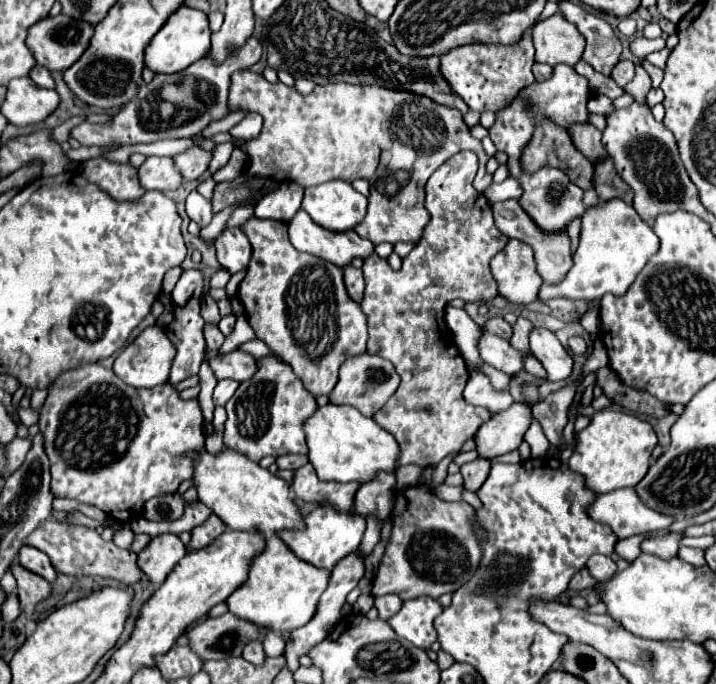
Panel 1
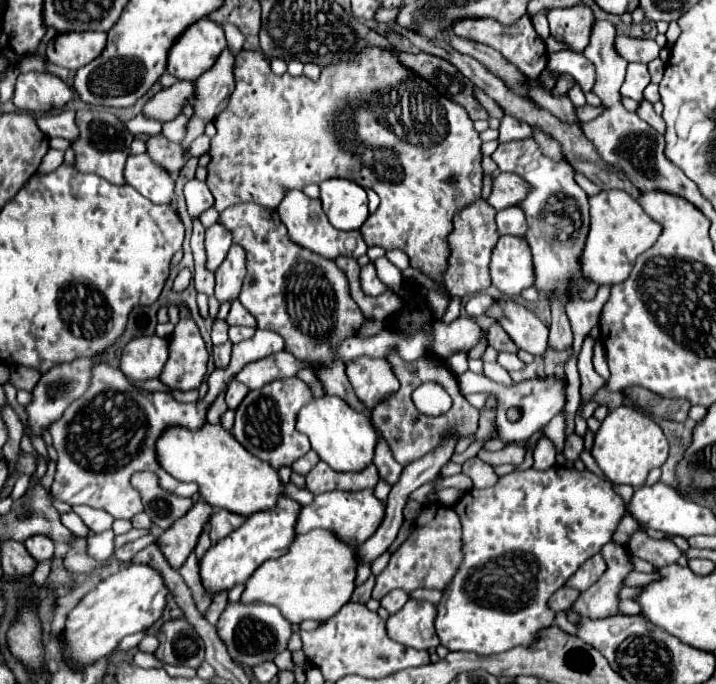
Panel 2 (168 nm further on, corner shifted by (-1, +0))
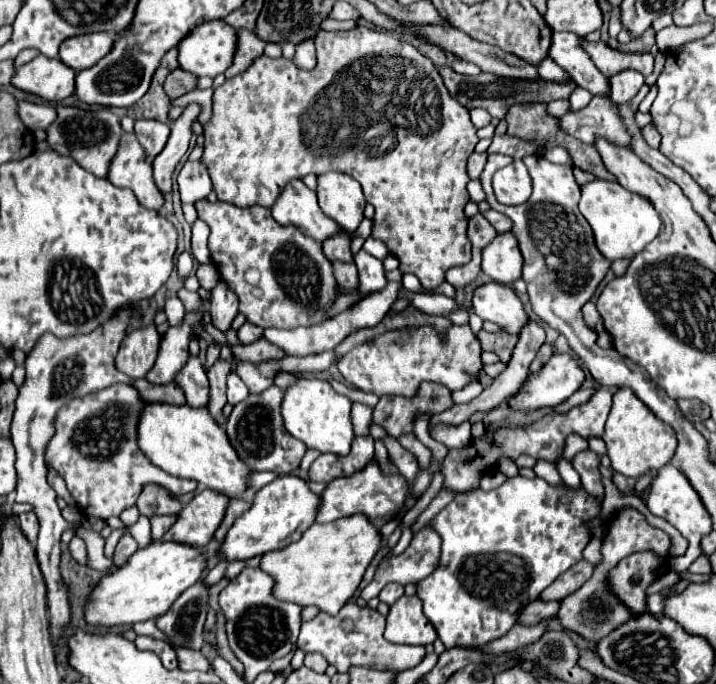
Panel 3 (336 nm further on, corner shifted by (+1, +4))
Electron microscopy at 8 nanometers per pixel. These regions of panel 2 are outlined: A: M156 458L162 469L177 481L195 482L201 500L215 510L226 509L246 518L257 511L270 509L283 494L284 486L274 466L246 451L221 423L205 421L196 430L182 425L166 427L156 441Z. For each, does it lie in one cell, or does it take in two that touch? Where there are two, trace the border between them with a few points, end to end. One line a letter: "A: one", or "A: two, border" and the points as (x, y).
A: one

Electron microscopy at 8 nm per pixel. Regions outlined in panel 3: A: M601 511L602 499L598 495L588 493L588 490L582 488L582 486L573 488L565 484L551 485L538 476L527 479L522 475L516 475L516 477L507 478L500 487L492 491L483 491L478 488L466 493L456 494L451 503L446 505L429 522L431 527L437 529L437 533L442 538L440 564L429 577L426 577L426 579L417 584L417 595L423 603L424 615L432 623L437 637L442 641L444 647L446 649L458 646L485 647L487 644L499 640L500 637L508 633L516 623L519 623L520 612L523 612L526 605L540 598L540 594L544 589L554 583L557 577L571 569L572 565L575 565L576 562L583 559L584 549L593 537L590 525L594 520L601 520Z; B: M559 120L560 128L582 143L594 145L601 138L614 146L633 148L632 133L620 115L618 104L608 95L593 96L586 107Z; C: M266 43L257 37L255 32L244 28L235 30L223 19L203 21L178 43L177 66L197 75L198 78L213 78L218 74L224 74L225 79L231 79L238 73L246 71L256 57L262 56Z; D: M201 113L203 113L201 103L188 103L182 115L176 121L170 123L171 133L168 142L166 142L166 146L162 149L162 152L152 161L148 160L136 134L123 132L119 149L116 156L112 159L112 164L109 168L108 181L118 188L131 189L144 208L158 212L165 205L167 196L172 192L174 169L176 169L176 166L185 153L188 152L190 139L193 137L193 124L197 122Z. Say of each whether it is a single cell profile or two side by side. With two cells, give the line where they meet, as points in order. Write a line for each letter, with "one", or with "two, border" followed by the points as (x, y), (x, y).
A: one
B: one
C: two, border (236, 30), (236, 50), (224, 73)
D: two, border (152, 161), (155, 184), (166, 196)

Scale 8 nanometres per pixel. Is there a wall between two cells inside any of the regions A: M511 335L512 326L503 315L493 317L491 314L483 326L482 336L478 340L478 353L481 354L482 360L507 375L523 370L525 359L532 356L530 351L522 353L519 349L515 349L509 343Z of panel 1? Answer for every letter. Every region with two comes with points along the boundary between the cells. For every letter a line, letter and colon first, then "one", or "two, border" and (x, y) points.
A: two, border (482, 330), (484, 329), (508, 340)

